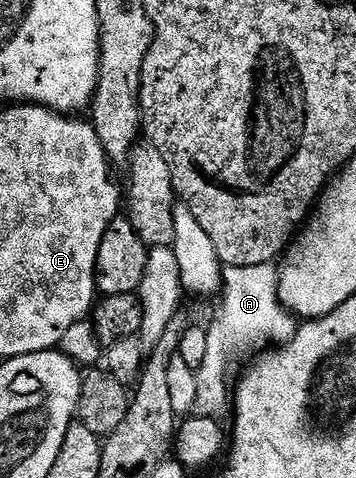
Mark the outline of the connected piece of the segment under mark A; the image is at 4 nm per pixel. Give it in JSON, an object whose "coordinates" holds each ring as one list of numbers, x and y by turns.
{"coordinates":[[275,263,262,266,230,266,223,269,220,309,217,310,212,324,207,325,206,359,196,372,198,391,191,411,193,417,223,421,223,416,227,412,229,415,234,404,230,385,233,383,232,371,235,370,236,363,243,356,251,357,257,350,268,346,263,344,273,340,273,345,280,346,291,340,296,333,297,321,285,308,278,294,279,281,280,273]]}

